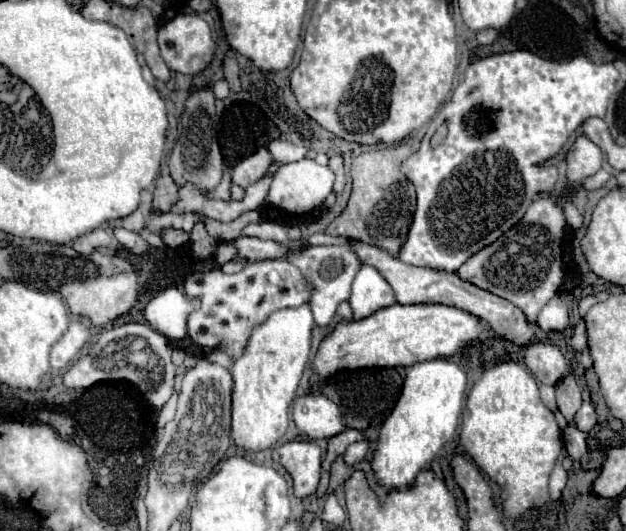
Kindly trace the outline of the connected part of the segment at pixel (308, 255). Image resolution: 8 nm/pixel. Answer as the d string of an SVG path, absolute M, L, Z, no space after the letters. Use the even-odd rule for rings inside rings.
M329 245L329 247L309 247L297 253L291 253L287 257L293 265L301 269L301 275L305 281L311 285L311 297L309 297L309 307L315 319L315 327L327 327L335 315L335 309L341 301L345 301L351 293L351 281L355 273L361 267L361 261L357 255L345 247L345 245Z

